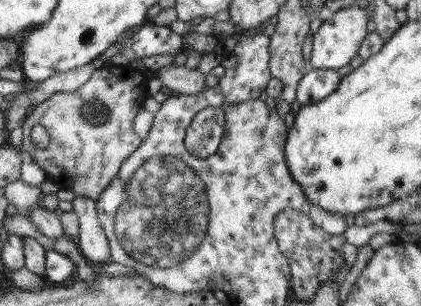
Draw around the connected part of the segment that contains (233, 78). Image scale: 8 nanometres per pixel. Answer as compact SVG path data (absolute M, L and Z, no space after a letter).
M256 31L239 32L233 53L224 52L223 56L234 55L237 64L234 68L225 68L224 76L219 78L224 100L226 102L246 102L261 99L265 95L269 80L273 77L269 71L269 42L270 37Z

